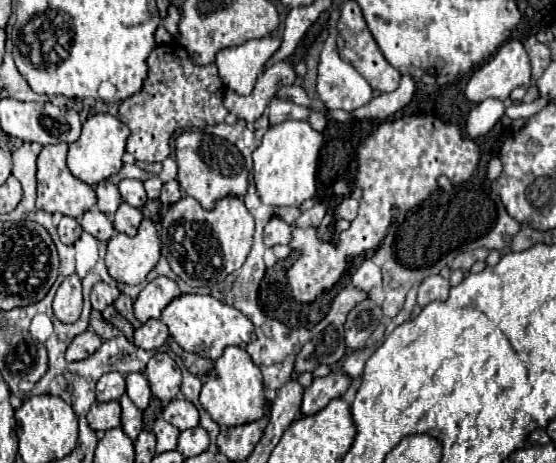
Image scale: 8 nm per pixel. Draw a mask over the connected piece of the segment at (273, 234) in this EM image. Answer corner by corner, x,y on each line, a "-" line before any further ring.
273,218
265,226
265,246
277,246
289,242
291,242
291,226
287,222
281,222
281,218

